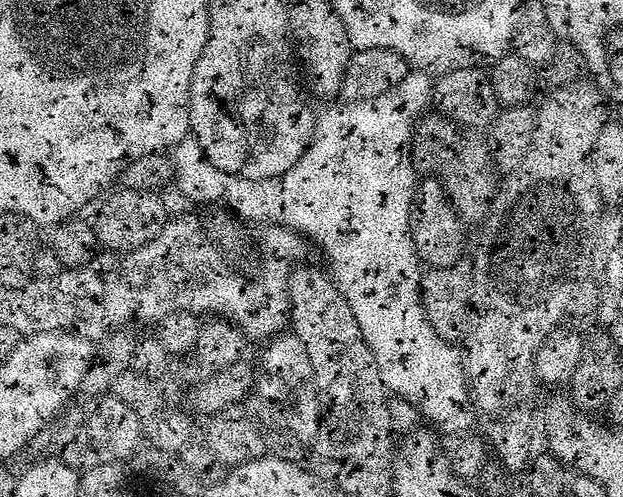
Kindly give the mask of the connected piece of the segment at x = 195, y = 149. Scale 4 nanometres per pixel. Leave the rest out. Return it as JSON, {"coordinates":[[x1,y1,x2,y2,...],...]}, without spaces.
{"coordinates":[[411,69,397,85,393,85,393,89,378,97,324,106,327,108,316,114,313,137,305,153,297,157,297,165,285,169,285,173,277,177,237,177,225,173,225,169,217,169,217,165,205,157,197,137,190,133,169,149,169,158,173,187,185,198,195,203,215,203,211,205,230,211,248,224,287,227,314,246,316,243,327,258,331,279,345,301,349,301,353,317,357,317,357,329,361,329,361,337,365,337,365,345,369,345,373,361,377,361,377,373,381,373,381,381,388,392,415,406,436,432,448,431,458,436,476,426,471,392,467,390,467,372,463,370,463,352,452,340,441,338,425,317,419,292,421,264,411,236,411,202,417,186,417,172,411,160,411,138,416,123,423,118,432,99,432,76,426,71]]}

